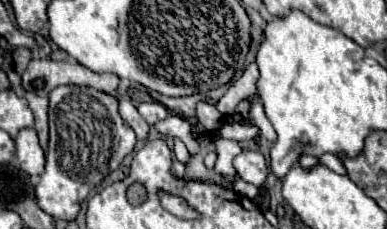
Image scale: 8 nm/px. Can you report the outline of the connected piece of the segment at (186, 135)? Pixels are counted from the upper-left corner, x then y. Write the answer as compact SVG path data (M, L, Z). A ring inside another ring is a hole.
M172 113L168 119L156 123L154 129L158 133L162 133L162 135L172 137L172 139L180 139L188 147L190 155L196 155L200 151L200 145L198 145L198 141L192 135L192 123L186 117L182 117L182 115Z

